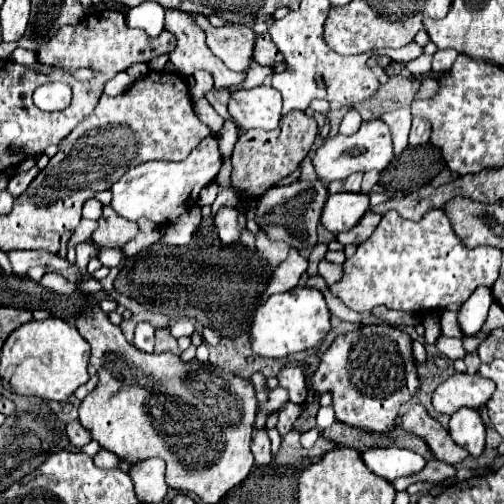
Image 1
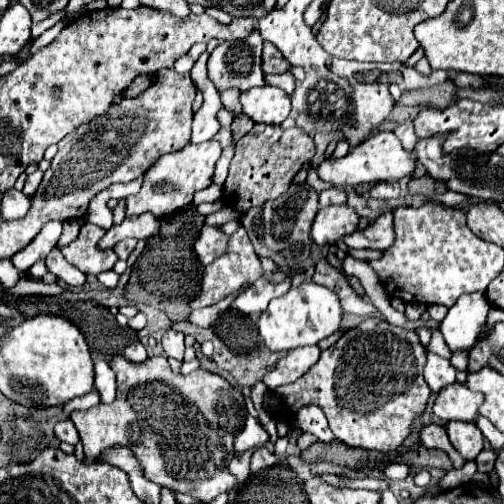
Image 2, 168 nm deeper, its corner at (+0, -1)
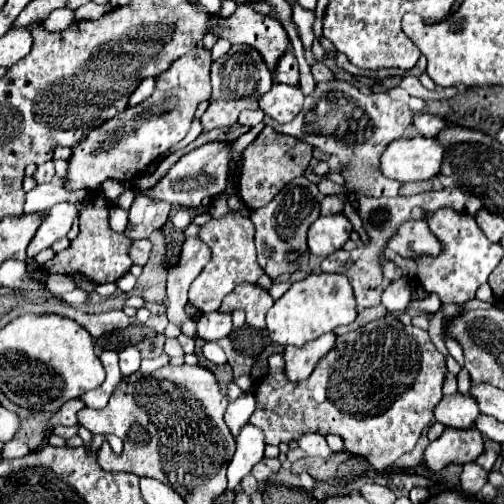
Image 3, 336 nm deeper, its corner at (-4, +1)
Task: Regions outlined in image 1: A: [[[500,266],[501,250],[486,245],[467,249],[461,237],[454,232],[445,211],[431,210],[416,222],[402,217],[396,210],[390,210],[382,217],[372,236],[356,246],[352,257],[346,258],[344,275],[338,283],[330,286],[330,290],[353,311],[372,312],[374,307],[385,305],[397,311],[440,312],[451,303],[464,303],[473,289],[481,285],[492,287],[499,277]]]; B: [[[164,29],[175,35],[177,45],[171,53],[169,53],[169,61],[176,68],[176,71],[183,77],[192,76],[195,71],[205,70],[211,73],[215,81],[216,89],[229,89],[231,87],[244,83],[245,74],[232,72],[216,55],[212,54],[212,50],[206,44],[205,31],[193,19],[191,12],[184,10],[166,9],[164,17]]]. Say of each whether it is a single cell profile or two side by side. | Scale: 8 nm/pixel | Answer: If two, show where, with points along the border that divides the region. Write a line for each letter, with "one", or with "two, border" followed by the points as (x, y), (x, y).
A: one
B: one

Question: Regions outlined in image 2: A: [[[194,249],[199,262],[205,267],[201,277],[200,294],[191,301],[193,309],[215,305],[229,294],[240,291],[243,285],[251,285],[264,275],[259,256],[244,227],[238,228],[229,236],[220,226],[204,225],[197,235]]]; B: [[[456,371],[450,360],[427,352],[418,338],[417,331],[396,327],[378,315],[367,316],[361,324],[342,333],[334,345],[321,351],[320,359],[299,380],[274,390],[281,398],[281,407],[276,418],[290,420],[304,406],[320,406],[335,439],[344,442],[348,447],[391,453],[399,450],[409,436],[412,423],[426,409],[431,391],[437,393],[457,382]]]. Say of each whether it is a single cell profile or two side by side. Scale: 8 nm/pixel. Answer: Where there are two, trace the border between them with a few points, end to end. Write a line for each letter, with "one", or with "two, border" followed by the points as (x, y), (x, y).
A: two, border (229, 236), (227, 247), (223, 254), (205, 267)
B: two, border (427, 352), (425, 354), (422, 374), (427, 386), (431, 390)

